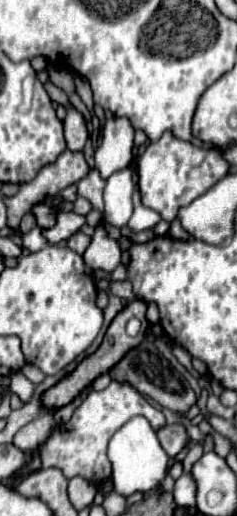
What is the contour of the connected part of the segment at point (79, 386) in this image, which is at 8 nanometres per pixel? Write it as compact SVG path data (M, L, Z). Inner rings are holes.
M135 299L135 301L127 303L127 307L125 307L125 309L113 319L113 323L109 325L109 329L107 329L107 333L105 333L105 337L103 337L103 343L99 345L99 349L97 349L95 353L87 355L87 357L85 357L69 375L65 375L59 383L55 383L53 387L49 387L49 389L41 395L41 405L43 405L45 409L51 409L51 411L57 411L57 409L69 405L69 403L71 403L85 387L89 387L99 375L107 373L113 365L117 365L117 361L119 361L131 347L137 347L137 345L143 341L145 329L149 327L149 323L147 323L147 319L145 319L145 311L147 311L147 303L145 303L145 301ZM131 317L137 317L137 319L141 321L141 333L135 335L135 337L125 335L125 325L127 325L127 321L129 321Z

